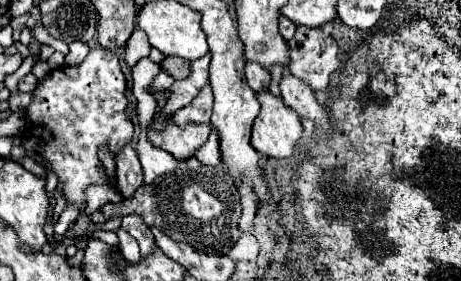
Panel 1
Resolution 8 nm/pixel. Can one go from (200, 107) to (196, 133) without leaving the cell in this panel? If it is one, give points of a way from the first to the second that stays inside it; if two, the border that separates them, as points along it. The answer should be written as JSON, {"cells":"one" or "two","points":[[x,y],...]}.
{"cells":"two","points":[[171,117],[173,119],[173,122],[177,126],[179,126],[180,129],[186,129],[186,127],[190,125],[190,123],[208,124],[210,127]]}

